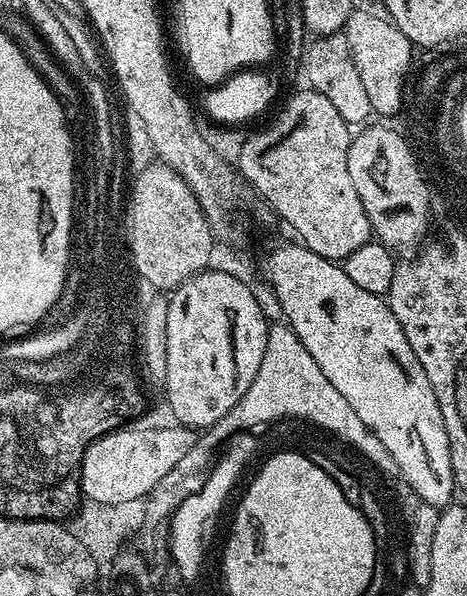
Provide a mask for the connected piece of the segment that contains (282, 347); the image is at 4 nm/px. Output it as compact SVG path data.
M288 325L282 327L271 326L266 332L266 348L264 349L264 361L260 361L260 369L256 369L256 377L252 385L248 385L248 393L240 397L240 401L228 414L220 417L213 425L205 428L201 432L203 437L212 435L220 425L222 425L222 435L220 442L225 444L227 439L234 432L239 432L240 428L247 424L258 423L259 420L267 417L283 415L283 413L297 413L298 415L309 416L310 409L318 405L320 395L324 395L320 389L322 383L328 385L328 377L320 373L320 365L312 361L312 353L304 349L300 337Z

